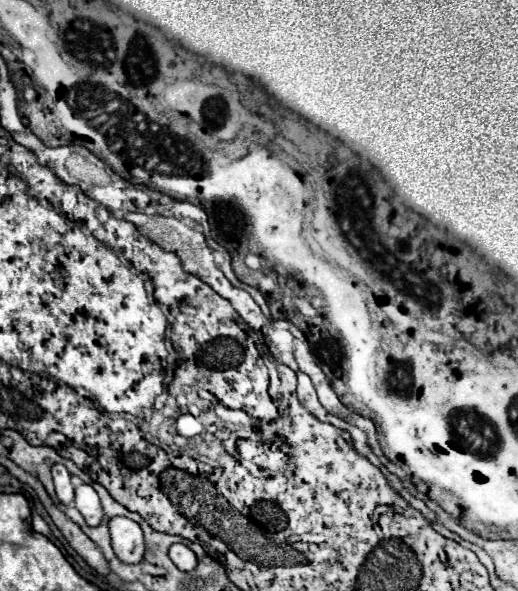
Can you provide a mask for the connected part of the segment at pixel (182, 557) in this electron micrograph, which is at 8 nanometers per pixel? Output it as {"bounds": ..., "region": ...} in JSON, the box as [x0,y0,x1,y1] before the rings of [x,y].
{"bounds":[168,543,196,571],"region":[[[178,543],[178,545],[172,545],[170,551],[168,551],[170,559],[174,561],[174,565],[180,569],[180,571],[192,571],[196,567],[196,555],[192,549],[188,549],[186,545]]]}

